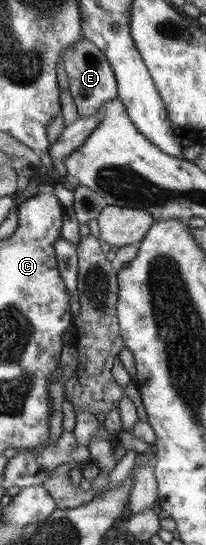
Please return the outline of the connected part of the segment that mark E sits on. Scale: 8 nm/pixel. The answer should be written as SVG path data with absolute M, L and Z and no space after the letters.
M86 38L78 40L73 48L66 48L64 53L64 71L68 74L68 89L74 98L74 105L79 118L88 118L100 113L101 107L118 96L118 83L112 72L112 66L105 53Z

